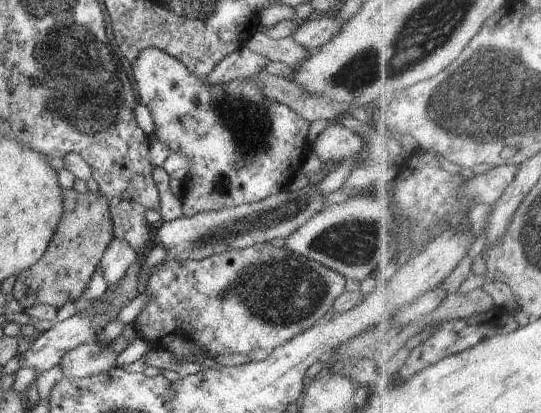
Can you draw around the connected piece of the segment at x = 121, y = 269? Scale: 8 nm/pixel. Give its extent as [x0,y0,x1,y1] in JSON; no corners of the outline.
[100,235,138,285]

